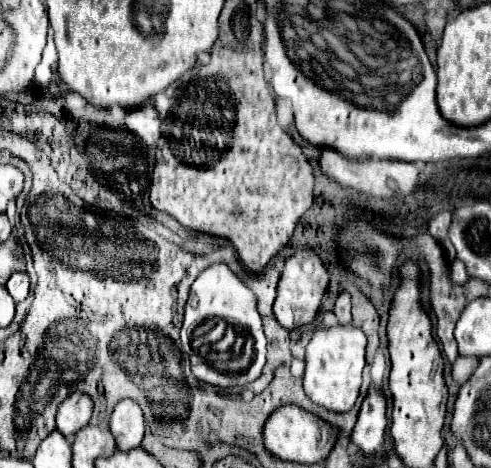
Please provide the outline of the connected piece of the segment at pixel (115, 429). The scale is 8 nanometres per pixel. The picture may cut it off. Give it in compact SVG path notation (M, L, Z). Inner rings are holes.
M122 400L116 404L116 412L110 418L110 430L116 438L116 446L120 450L138 448L144 438L146 420L144 412L132 400Z

